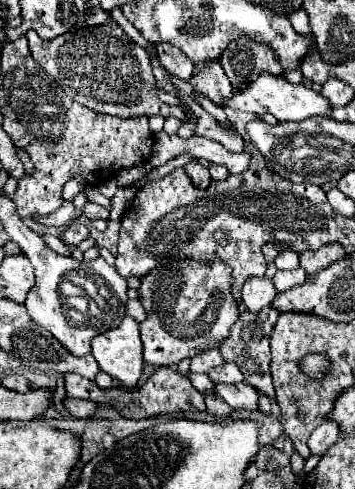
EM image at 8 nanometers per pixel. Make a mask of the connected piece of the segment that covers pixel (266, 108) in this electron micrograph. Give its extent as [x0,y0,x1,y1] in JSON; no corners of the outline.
[224,73,330,121]

